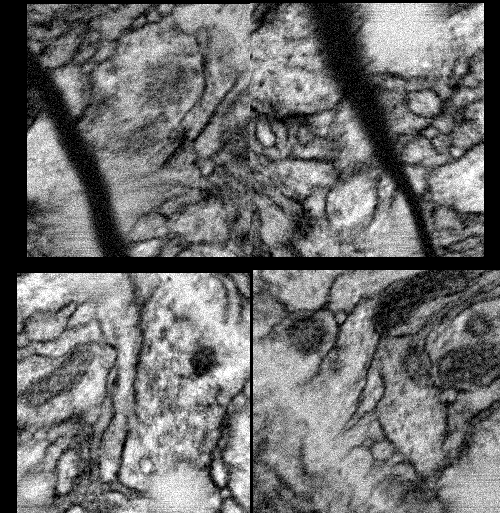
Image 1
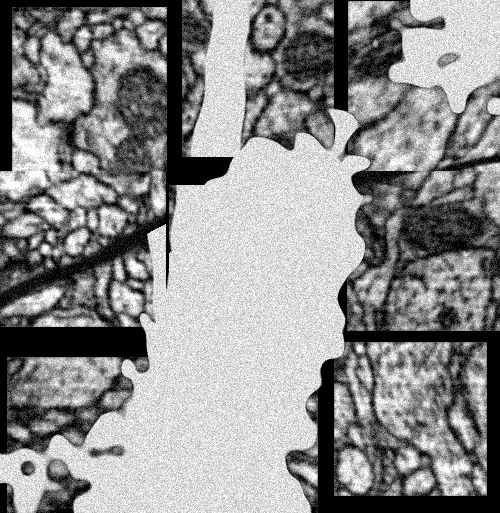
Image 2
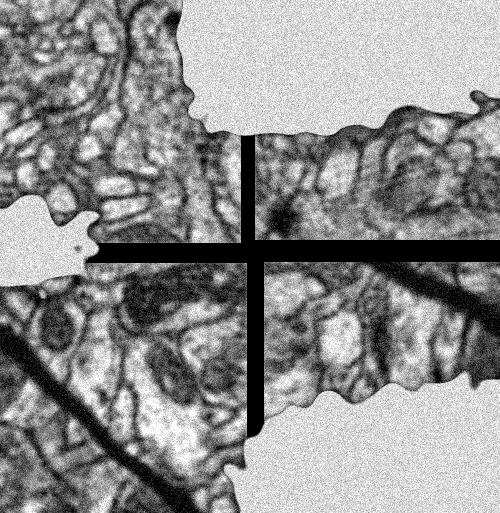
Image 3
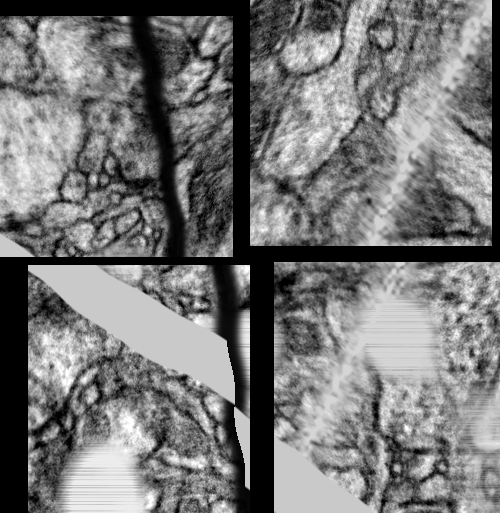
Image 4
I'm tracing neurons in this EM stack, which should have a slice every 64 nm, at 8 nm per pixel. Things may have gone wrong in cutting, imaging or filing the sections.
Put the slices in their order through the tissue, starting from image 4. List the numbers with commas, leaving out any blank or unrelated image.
4, 2, 1, 3

